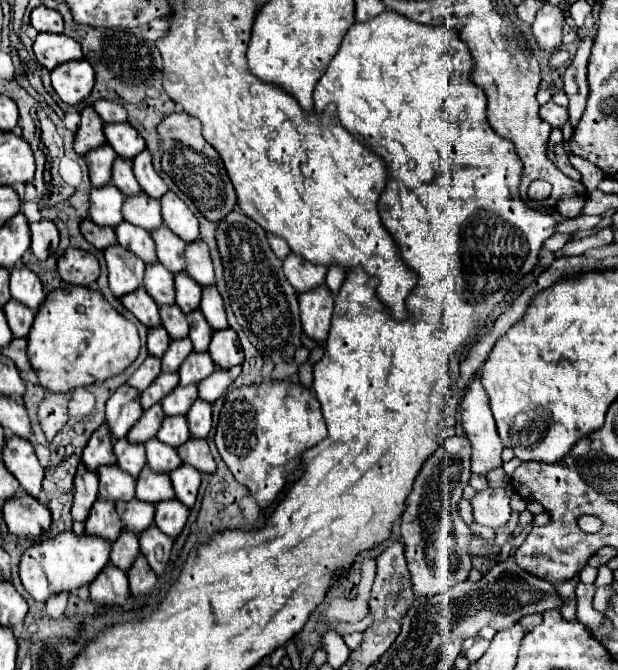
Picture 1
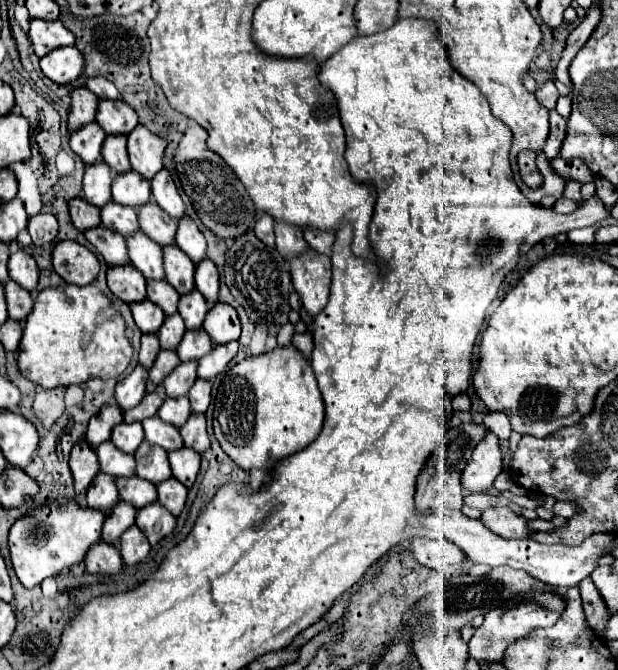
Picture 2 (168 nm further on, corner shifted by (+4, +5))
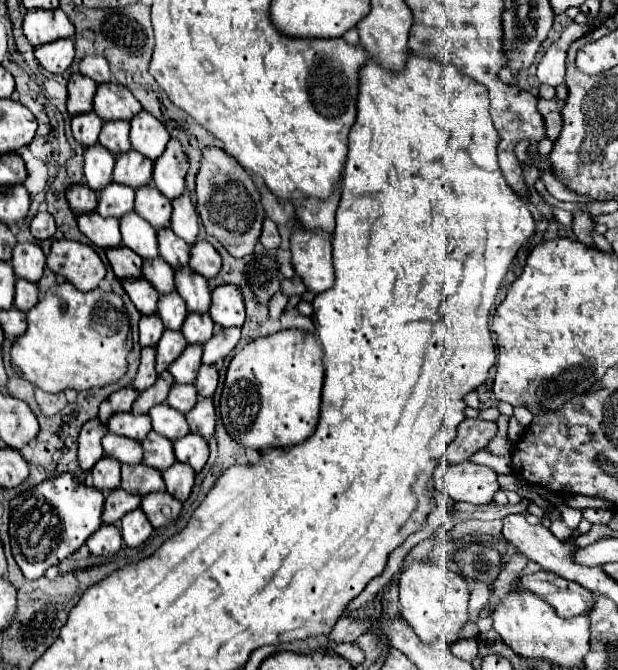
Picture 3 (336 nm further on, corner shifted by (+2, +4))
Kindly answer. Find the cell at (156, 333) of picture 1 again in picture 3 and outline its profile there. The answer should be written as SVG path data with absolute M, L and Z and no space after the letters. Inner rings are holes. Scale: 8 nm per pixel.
M138 278L138 282L122 282L122 286L130 300L136 304L136 308L140 310L140 314L156 312L160 294L154 290L154 286L150 286L150 282L146 282L146 278Z

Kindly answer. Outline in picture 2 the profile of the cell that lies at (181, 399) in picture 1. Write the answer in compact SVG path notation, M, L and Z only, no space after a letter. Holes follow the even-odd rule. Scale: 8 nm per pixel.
M188 361L188 363L180 363L166 379L164 379L164 389L168 397L182 397L190 391L190 387L196 381L196 361Z

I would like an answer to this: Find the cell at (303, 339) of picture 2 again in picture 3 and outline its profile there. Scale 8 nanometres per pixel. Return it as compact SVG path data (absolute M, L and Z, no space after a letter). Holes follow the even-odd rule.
M290 308L290 310L284 310L282 316L280 316L280 322L282 322L282 328L302 328L302 330L314 330L314 322L310 316L302 316L296 308Z

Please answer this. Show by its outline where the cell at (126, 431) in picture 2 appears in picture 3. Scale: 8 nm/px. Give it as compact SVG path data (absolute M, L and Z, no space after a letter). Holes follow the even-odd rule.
M126 412L126 414L114 414L114 418L110 418L110 422L108 422L108 430L142 442L146 438L146 434L152 430L152 424L150 424L148 414Z

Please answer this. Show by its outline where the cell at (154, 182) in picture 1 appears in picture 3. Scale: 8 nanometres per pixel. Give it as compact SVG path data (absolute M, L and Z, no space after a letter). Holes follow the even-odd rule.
M146 110L136 114L130 122L132 122L132 130L130 130L132 148L150 160L156 160L164 152L170 140L166 126Z

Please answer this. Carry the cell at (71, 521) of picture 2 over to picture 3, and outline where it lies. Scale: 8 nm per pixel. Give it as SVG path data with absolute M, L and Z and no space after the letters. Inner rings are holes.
M74 474L48 478L38 486L20 492L10 500L10 542L12 554L26 578L40 578L50 566L60 564L70 552L78 550L92 536L102 520L104 496L94 486L86 486Z

